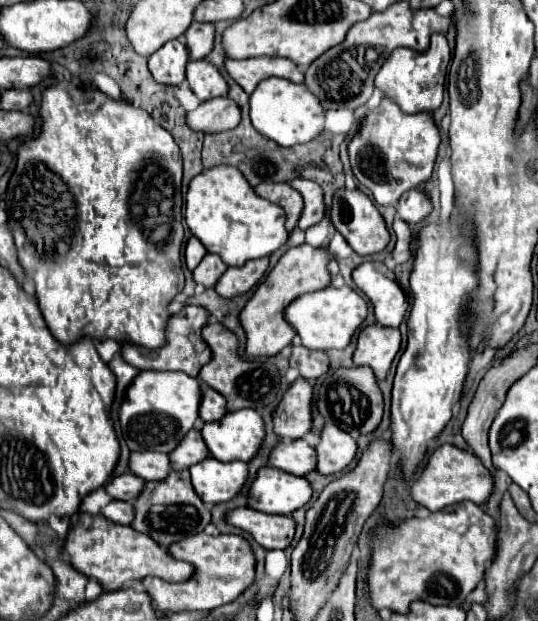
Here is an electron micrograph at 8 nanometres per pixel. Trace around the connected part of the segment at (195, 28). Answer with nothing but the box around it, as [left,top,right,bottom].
[185,21,215,59]

